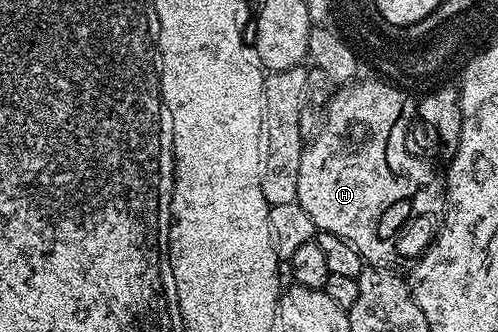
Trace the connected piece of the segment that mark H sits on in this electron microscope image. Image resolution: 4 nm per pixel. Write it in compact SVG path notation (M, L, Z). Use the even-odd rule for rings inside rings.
M386 79L378 81L355 80L347 83L337 90L329 99L326 107L326 114L322 126L309 138L308 144L302 150L300 159L300 175L298 176L298 205L308 211L308 219L312 219L315 230L331 233L337 237L343 237L359 255L363 262L370 267L394 267L397 261L413 262L422 256L429 249L430 245L426 237L430 237L430 229L437 229L434 225L434 205L430 205L430 197L426 197L426 189L422 189L422 169L418 169L417 156L410 154L410 149L406 146L406 128L410 125L410 117L415 116L416 101L405 93L404 88L391 83Z

